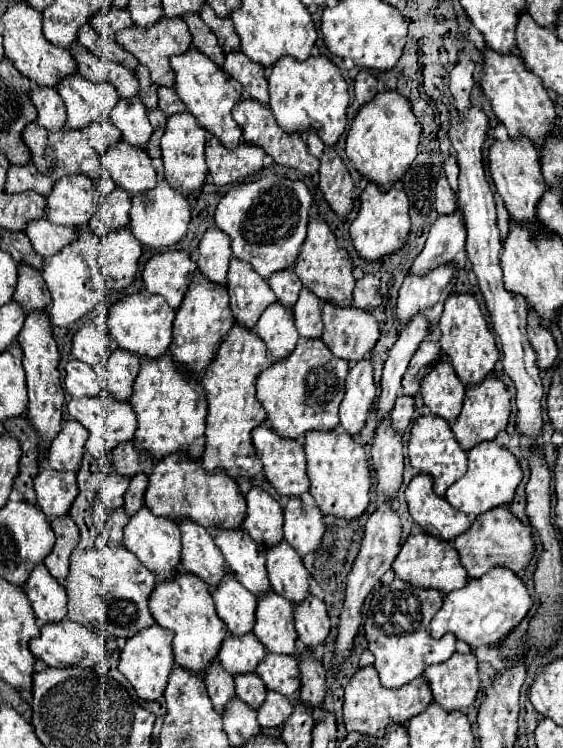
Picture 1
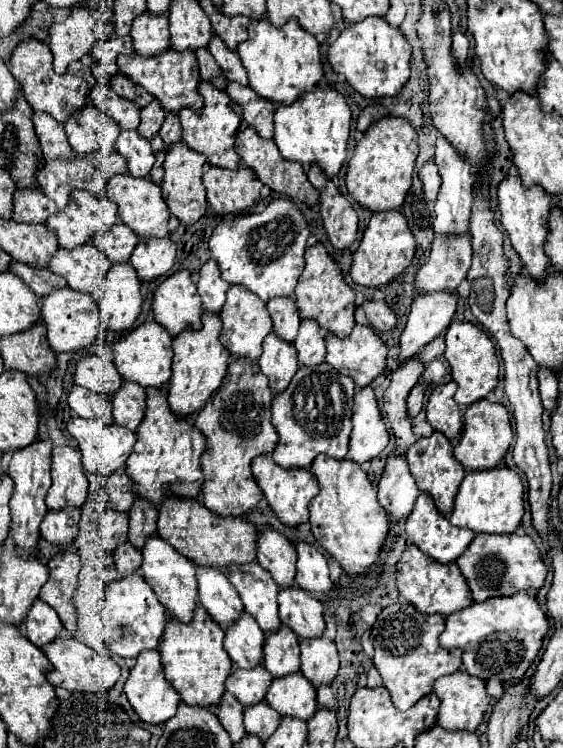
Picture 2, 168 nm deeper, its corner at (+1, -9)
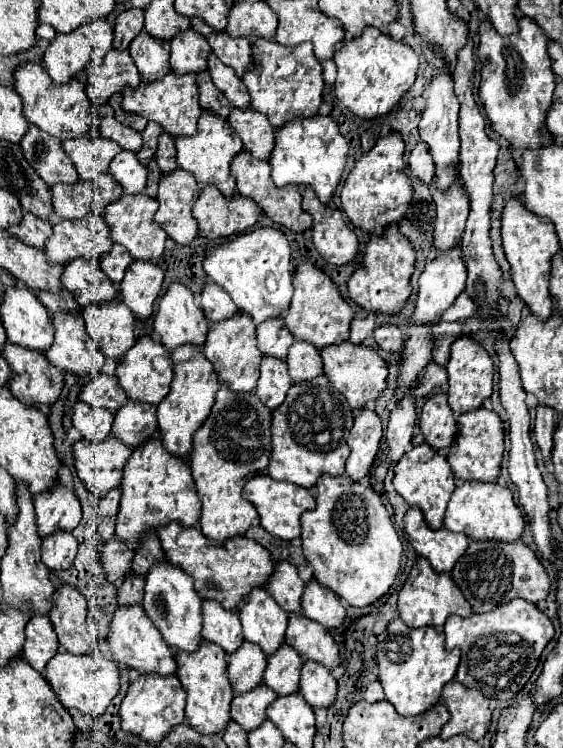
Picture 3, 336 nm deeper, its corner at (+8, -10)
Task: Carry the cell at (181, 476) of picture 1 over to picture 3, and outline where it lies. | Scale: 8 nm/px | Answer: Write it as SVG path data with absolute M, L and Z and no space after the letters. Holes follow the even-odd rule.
M169 522L165 526L159 526L157 536L161 540L165 556L175 566L181 566L195 580L197 594L205 600L211 598L221 602L227 610L237 610L245 594L253 586L263 586L273 572L271 554L259 542L247 536L235 536L225 542L217 542L205 538L199 528L187 528L181 522Z

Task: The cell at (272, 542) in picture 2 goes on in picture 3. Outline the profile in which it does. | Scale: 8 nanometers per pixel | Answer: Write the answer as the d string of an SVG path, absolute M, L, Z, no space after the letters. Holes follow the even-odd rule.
M275 562L275 570L265 584L267 592L277 600L277 604L287 612L301 612L301 588L303 580L297 574L297 568L291 562Z

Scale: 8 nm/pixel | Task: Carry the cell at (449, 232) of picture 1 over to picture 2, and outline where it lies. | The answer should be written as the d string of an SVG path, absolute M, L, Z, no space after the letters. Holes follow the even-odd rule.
M442 135L436 139L434 163L438 165L438 171L440 171L440 177L442 177L440 193L438 193L438 199L436 199L434 233L442 235L442 237L468 233L470 231L468 229L470 209L472 209L472 203L474 203L474 195L472 195L472 185L474 185L472 165L468 165L468 161L464 161L464 157L460 157L460 153L456 153L456 149L452 149L452 145L448 145L448 141L444 141Z

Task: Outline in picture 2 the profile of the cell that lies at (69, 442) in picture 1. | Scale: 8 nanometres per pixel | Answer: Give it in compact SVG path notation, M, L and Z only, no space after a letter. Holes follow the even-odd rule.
M52 449L52 487L46 495L48 509L64 509L68 505L82 507L86 503L88 479L80 457L78 449Z

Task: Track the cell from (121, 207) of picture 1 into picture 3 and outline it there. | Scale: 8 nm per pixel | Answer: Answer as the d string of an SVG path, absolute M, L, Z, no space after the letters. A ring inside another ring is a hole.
M113 244L111 250L107 254L103 254L101 258L101 268L105 270L105 274L111 278L111 282L121 282L125 276L127 266L133 262L133 256L129 256L129 250L125 250L125 246Z

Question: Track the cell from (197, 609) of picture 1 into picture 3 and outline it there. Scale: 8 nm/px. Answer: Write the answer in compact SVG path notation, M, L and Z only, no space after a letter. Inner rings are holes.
M203 640L199 650L195 652L177 652L177 678L181 680L183 690L187 692L187 704L185 704L185 716L187 722L201 732L223 732L225 722L229 722L229 704L233 700L233 688L227 680L227 662L225 662L225 650L221 646Z

